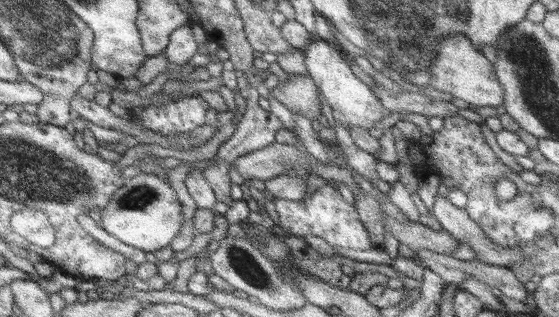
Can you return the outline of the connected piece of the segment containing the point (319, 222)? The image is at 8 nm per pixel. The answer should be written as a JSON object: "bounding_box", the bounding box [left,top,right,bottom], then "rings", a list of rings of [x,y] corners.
{"bounding_box":[274,183,373,251],"rings":[[[326,183],[312,197],[302,202],[291,202],[278,198],[275,198],[274,201],[281,218],[279,225],[290,234],[300,237],[316,235],[334,247],[362,249],[362,251],[373,248],[369,227],[366,227],[365,222],[361,219],[357,205],[348,203],[336,185]]]}

